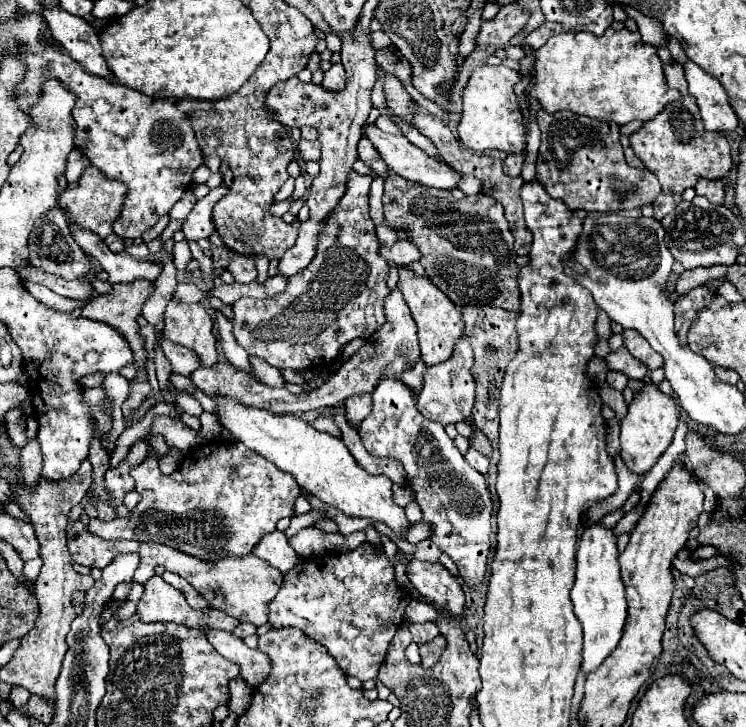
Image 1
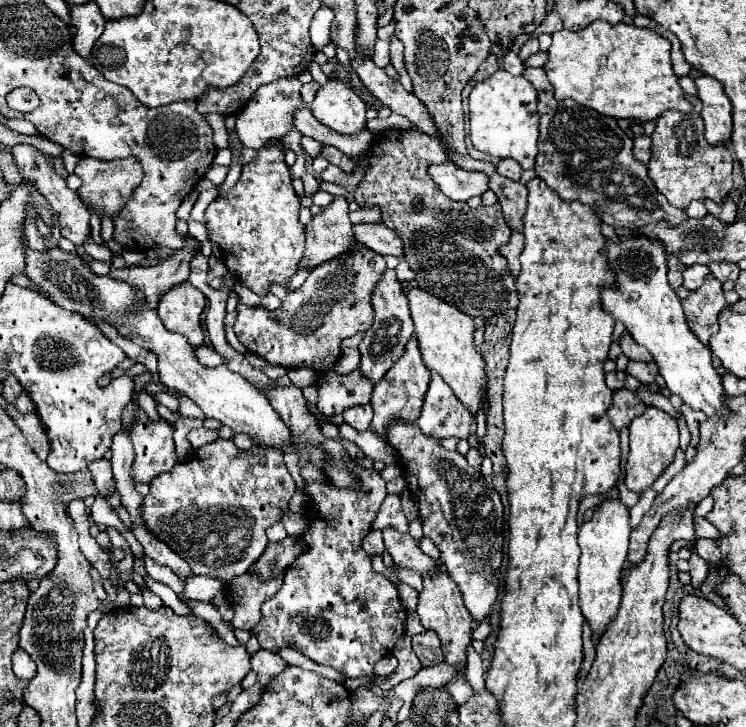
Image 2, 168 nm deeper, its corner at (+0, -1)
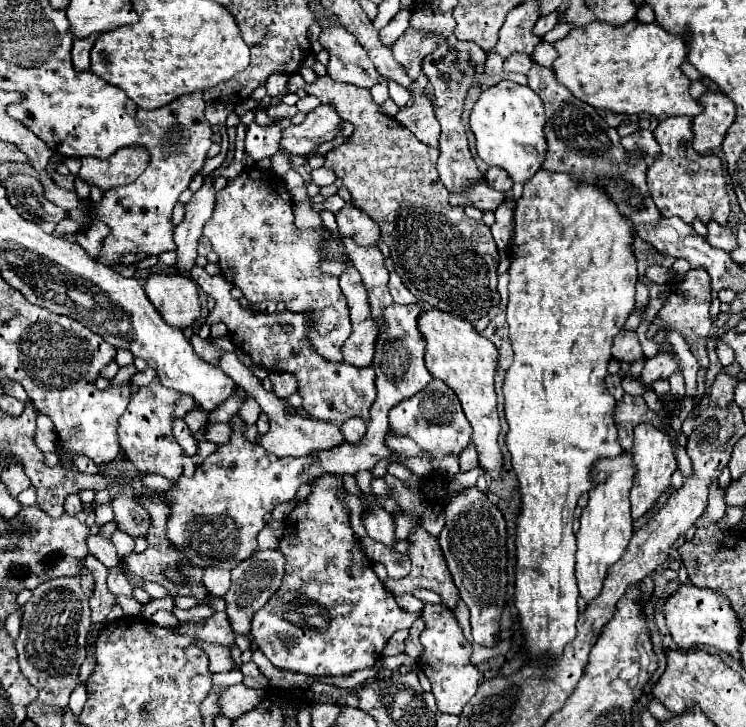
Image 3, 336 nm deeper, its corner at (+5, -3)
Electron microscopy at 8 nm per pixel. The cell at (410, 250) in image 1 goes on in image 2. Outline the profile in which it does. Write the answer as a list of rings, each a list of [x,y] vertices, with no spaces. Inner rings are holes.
[[[381,223],[353,225],[353,235],[363,247],[367,247],[383,257],[387,257],[387,255],[403,257],[403,243],[399,241],[399,235]]]

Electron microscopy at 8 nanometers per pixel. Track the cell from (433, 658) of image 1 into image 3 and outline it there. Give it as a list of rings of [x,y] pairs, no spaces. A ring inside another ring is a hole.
[[[416,619],[416,623],[410,627],[410,635],[406,639],[406,655],[412,661],[420,661],[420,655],[422,655],[422,643],[420,643],[422,627],[424,627],[424,621],[422,619]]]

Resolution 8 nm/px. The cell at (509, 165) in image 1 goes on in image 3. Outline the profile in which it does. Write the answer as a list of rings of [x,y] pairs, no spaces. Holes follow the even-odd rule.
[[[490,167],[486,171],[486,181],[490,183],[490,187],[502,191],[502,193],[508,193],[512,189],[512,183],[510,183],[510,175],[506,175],[506,171],[502,171],[500,167]]]

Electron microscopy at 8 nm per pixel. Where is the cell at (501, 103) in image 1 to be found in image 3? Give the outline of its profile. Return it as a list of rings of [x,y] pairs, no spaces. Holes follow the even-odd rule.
[[[502,79],[498,85],[480,93],[470,113],[470,129],[476,137],[478,157],[502,167],[514,181],[526,183],[546,159],[544,139],[544,107],[542,99],[528,87]]]

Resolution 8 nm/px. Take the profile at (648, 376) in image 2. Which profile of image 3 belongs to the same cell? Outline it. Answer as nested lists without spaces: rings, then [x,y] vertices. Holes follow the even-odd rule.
[[[658,353],[656,357],[644,361],[640,381],[646,385],[652,385],[658,379],[668,379],[676,369],[678,369],[678,365],[666,353]]]

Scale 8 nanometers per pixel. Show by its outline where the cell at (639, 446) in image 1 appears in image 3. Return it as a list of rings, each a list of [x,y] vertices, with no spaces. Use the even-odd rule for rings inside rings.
[[[638,423],[638,427],[634,427],[634,445],[632,445],[630,455],[632,455],[634,467],[636,467],[636,473],[632,479],[632,489],[630,489],[630,503],[632,503],[632,517],[638,519],[648,509],[652,509],[656,499],[668,489],[670,477],[676,471],[676,459],[674,459],[672,447],[670,447],[668,433],[650,423]]]

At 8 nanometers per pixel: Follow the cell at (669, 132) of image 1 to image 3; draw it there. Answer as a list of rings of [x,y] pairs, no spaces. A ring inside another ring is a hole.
[[[668,117],[660,122],[653,132],[660,143],[660,155],[648,165],[648,189],[662,215],[680,217],[692,223],[694,217],[708,223],[710,219],[726,225],[730,205],[726,193],[726,181],[722,175],[722,161],[716,155],[698,155],[692,149],[692,119],[690,117]]]

